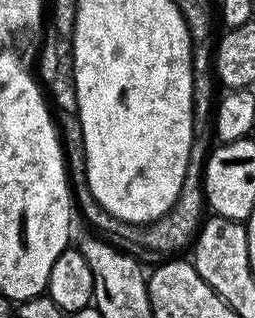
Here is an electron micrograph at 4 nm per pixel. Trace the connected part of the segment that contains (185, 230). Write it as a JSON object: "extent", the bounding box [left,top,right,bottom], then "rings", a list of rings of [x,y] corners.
{"extent":[56,110,212,256],"rings":[[[64,110],[57,115],[56,125],[60,131],[62,153],[66,159],[66,173],[70,179],[70,188],[76,210],[83,214],[94,226],[99,226],[107,235],[119,234],[126,242],[135,242],[146,250],[151,250],[158,256],[174,256],[177,250],[182,250],[191,245],[197,239],[199,230],[202,229],[204,215],[208,210],[206,201],[206,188],[204,185],[204,171],[206,159],[212,149],[212,142],[202,136],[195,137],[190,155],[188,156],[188,168],[184,176],[184,184],[180,188],[180,196],[176,196],[176,204],[164,216],[160,216],[154,222],[147,222],[145,226],[131,226],[128,222],[121,222],[118,218],[103,210],[101,204],[92,196],[92,188],[88,188],[86,179],[86,150],[82,147],[82,125],[74,110]]]}

